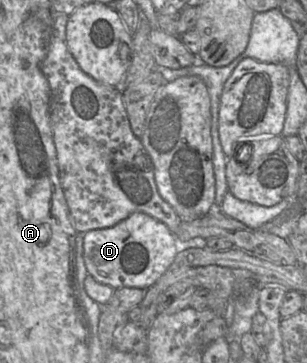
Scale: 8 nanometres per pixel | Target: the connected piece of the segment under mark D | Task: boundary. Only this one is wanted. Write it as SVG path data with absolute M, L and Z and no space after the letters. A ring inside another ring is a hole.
M142 212L132 213L112 227L90 230L83 236L83 258L88 274L113 289L148 289L167 271L178 251L178 239L169 228Z

